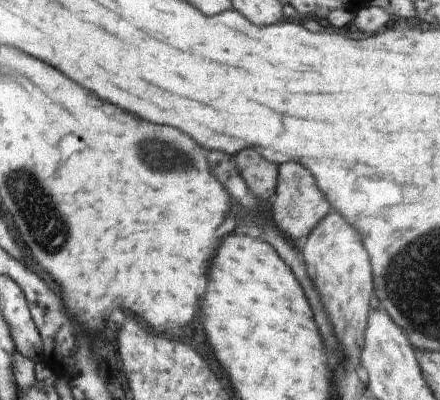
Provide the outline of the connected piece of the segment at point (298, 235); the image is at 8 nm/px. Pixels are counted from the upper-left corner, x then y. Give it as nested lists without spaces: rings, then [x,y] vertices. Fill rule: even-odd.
[[[285,162],[278,165],[276,193],[268,206],[272,206],[273,224],[293,243],[307,239],[321,219],[333,211],[331,204],[318,188],[313,174],[297,162]]]

